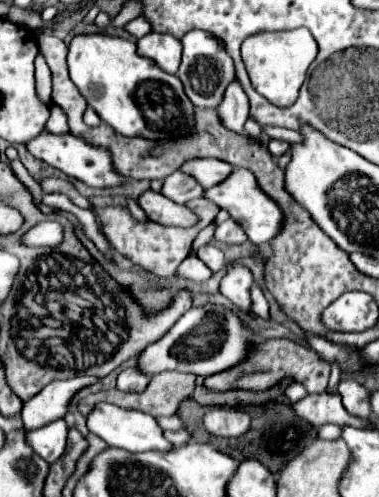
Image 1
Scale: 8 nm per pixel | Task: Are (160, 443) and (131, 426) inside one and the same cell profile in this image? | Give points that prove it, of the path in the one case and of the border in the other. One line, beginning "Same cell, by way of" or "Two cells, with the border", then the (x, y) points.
Same cell, by way of (146, 430)

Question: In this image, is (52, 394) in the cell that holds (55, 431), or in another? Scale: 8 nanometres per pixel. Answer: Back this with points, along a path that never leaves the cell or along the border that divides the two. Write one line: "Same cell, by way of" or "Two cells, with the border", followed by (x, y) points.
Two cells, with the border (25, 430), (35, 430), (36, 428), (41, 428), (42, 426), (45, 426), (46, 424), (49, 424), (50, 422), (59, 419), (66, 420)

